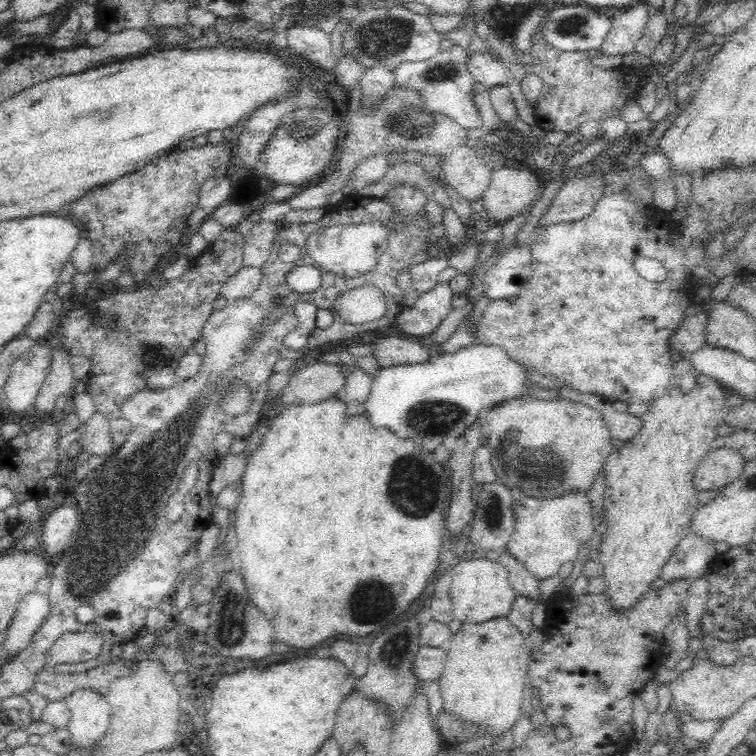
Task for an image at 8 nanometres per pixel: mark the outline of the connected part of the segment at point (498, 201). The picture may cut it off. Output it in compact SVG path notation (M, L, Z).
M506 165L494 169L481 199L489 222L502 223L528 213L532 204L540 198L543 186L542 179L536 180L530 170L514 170Z

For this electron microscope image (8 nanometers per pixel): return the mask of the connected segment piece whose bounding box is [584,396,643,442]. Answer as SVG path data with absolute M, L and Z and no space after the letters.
M593 396L584 398L602 414L606 427L609 428L609 434L612 439L619 441L628 441L637 436L637 433L643 426L642 419L632 413L618 412L610 400L603 397Z

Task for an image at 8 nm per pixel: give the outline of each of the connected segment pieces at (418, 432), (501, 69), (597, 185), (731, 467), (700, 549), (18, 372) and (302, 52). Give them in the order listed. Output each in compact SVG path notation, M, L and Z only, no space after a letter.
M477 343L453 353L432 355L420 364L387 366L381 368L378 376L372 378L370 394L366 399L365 415L372 427L388 429L398 438L408 438L416 442L422 450L434 452L442 446L446 436L462 437L478 421L481 410L494 408L512 398L531 398L528 368L514 362L504 349L496 345Z
M476 51L470 54L466 67L477 82L486 88L510 86L513 82L513 74L504 61L498 61L488 53Z
M605 169L582 178L571 175L561 185L538 225L572 222L588 216L605 195L604 186L609 174L610 172Z
M718 448L706 454L692 480L696 491L720 491L744 471L745 459L733 449Z
M690 531L670 554L668 563L662 568L661 579L694 580L709 570L716 555L714 541L702 539L698 533Z
M48 342L35 344L12 362L4 384L5 404L11 412L30 411L52 362L52 346Z
M296 26L287 30L288 48L292 55L314 64L314 70L334 70L337 60L328 34L316 26Z

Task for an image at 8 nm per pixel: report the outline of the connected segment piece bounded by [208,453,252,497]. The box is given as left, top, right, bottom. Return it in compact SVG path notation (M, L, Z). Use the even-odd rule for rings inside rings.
M244 453L229 454L218 460L218 464L213 470L213 474L209 481L210 495L217 497L226 486L232 483L239 483L245 474L247 465L252 456L245 456Z

